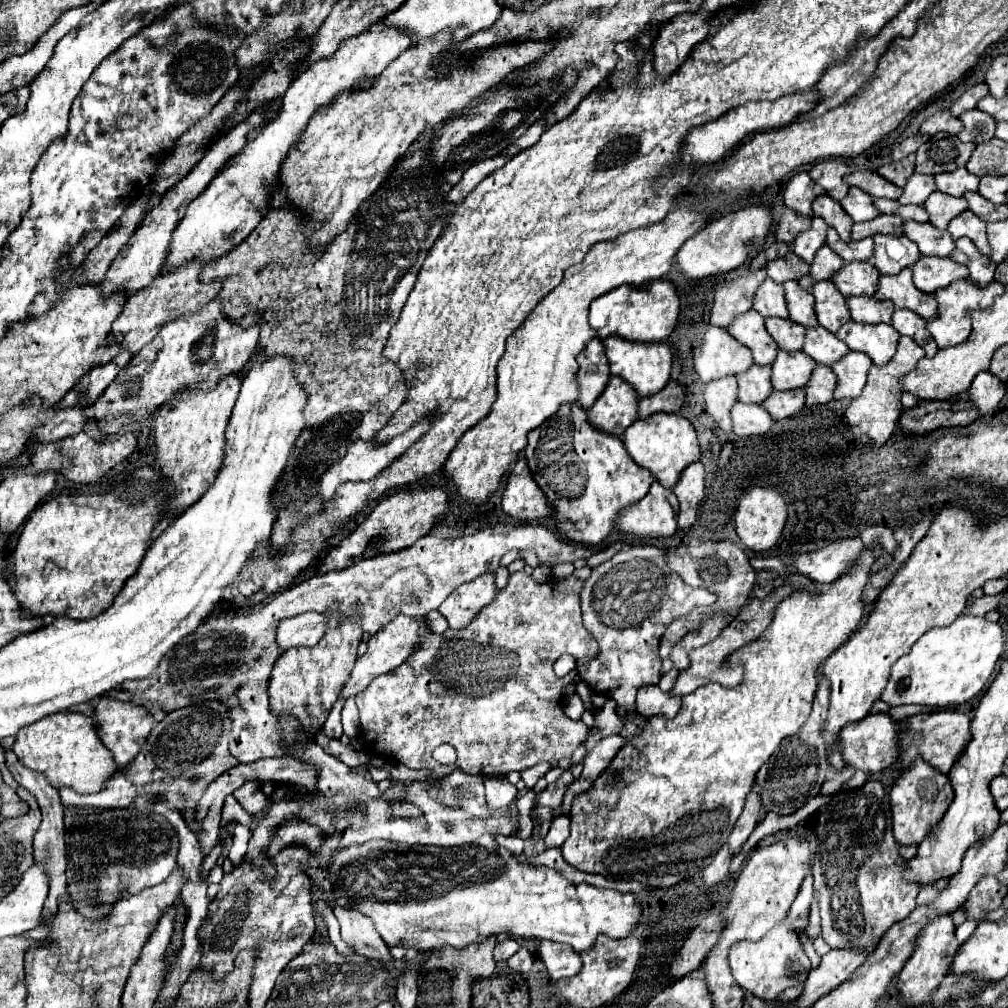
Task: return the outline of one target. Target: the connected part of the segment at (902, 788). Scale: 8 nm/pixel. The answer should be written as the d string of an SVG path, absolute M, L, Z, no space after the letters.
M918 757L908 769L900 773L896 783L890 789L890 809L892 809L892 827L894 837L900 845L920 843L930 829L944 817L948 805L954 799L952 785L944 773L928 765L922 757Z

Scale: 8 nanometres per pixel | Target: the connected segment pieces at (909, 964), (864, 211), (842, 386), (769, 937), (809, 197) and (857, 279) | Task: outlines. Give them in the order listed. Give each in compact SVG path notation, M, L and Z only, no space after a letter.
M938 915L938 917L930 919L918 933L914 951L912 951L910 959L906 961L906 965L902 967L902 971L898 975L898 983L896 983L896 989L900 991L904 1007L914 1007L914 1005L918 1007L918 1005L928 1003L934 989L940 985L942 977L948 973L952 959L960 947L960 943L954 937L954 931L956 931L956 925L952 921L952 915Z
M850 187L848 195L840 201L840 205L844 207L844 211L852 217L852 221L860 223L860 221L868 221L878 217L878 209L872 205L872 197L868 193L864 193L858 187Z
M850 351L840 361L836 361L836 365L832 365L832 371L838 377L834 399L858 397L862 393L862 387L866 385L866 375L870 365L872 361L868 361L864 353L856 353L856 351Z
M784 923L772 927L760 941L738 941L730 947L730 969L736 983L760 999L774 999L784 989L798 985L808 977L810 961L800 945L800 939Z
M806 171L794 173L792 179L784 185L784 203L800 215L812 217L812 201L818 197L818 189Z
M854 261L854 263L844 263L844 267L832 275L832 283L844 297L874 295L878 277L880 273L870 261L866 263Z

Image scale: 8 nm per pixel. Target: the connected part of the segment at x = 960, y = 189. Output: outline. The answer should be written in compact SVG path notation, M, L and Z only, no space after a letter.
M964 167L952 171L952 173L940 173L936 175L936 187L946 193L946 195L954 195L960 197L966 191L976 191L978 189L978 177L974 177L972 173L968 173Z

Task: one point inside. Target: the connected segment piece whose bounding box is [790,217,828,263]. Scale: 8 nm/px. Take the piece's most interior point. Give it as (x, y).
(806, 244)

